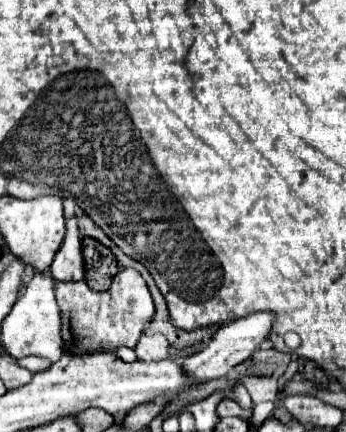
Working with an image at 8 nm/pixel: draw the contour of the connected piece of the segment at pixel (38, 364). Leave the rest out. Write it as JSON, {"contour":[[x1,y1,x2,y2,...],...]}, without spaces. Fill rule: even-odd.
{"contour":[[27,356,23,360,17,360,17,364,23,366,23,368,27,368,27,370,31,370,33,374,35,372,41,372,41,370,47,370,51,366,49,360,45,360,45,358,33,358,33,356]]}

